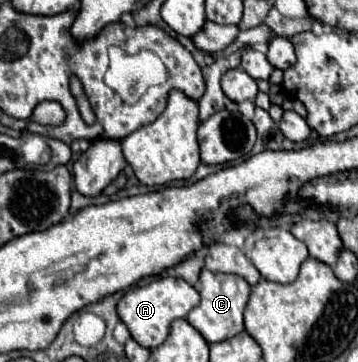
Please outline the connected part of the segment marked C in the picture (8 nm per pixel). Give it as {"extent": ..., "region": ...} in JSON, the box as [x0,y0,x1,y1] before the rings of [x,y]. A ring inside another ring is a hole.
{"extent":[187,268,251,344],"region":[[[207,268],[201,270],[199,280],[201,280],[201,290],[199,290],[201,304],[189,312],[189,316],[187,316],[189,324],[193,328],[197,328],[209,344],[229,340],[229,338],[237,336],[239,332],[243,332],[245,330],[243,310],[247,306],[249,292],[251,292],[251,286],[247,284],[247,280],[237,274],[217,274]]]}

